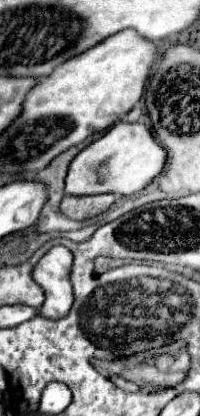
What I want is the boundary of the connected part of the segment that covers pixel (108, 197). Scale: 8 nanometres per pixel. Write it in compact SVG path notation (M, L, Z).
M115 194L65 196L61 202L61 212L73 220L87 220L105 212L113 202L115 202Z

